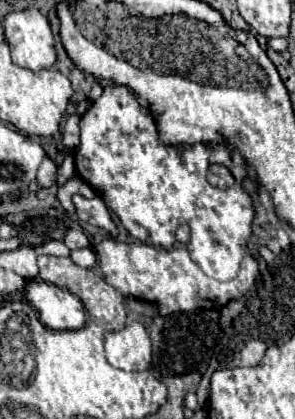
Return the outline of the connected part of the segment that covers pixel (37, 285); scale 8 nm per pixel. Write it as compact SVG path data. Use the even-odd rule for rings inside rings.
M27 280L23 294L37 310L39 320L51 330L77 330L85 326L83 302L69 290L43 280Z

